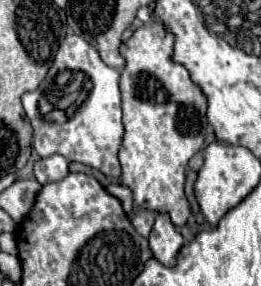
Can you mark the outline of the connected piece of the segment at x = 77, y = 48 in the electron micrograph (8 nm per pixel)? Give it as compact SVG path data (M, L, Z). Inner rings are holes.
M68 34L64 42L58 48L58 54L54 58L54 64L48 72L46 82L36 92L26 92L22 96L22 106L26 112L28 122L32 124L34 136L32 136L32 148L38 152L38 156L50 156L50 154L62 154L64 158L72 162L88 164L96 170L100 170L108 180L120 178L120 164L118 164L118 150L124 136L122 126L122 108L120 108L120 90L118 90L118 78L120 74L114 68L108 68L96 48L88 44L86 40L80 40L76 34ZM72 70L82 72L82 90L86 92L86 98L80 106L76 106L74 114L66 122L50 122L40 116L40 98L44 96L46 88L50 86L50 78L56 78L58 72Z

